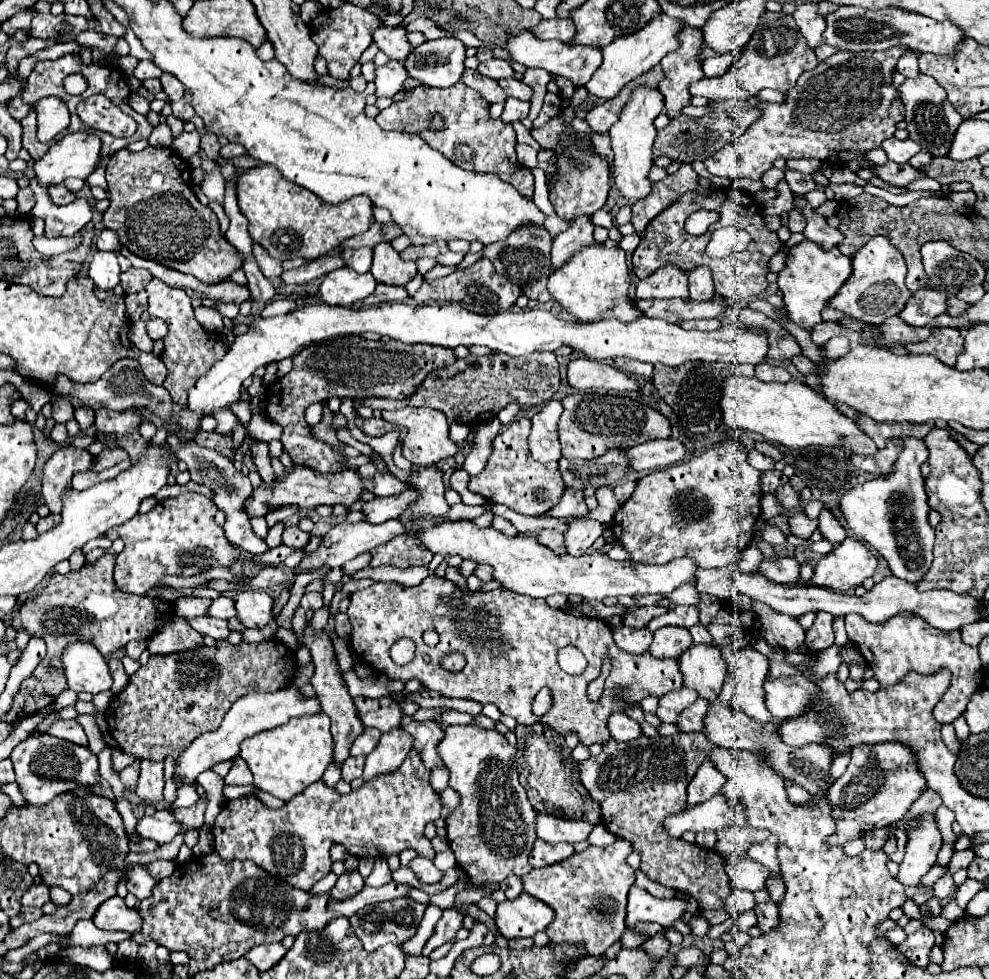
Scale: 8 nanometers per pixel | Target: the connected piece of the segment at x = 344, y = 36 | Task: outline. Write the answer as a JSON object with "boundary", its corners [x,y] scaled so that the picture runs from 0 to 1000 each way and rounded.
{"boundary":[[[348,4],[346,8],[340,10],[330,8],[313,22],[315,39],[322,45],[324,57],[332,63],[332,72],[338,80],[346,80],[346,82],[352,80],[354,69],[364,61],[366,53],[376,45],[376,31],[380,31],[380,27],[386,25],[388,22],[380,14],[358,4]]]}

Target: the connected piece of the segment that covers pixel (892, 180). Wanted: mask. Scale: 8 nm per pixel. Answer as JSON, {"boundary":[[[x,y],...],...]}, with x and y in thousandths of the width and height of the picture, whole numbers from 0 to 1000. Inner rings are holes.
{"boundary":[[[898,165],[896,170],[884,170],[884,168],[880,168],[880,172],[884,172],[884,176],[894,186],[898,186],[902,190],[918,190],[920,186],[936,180],[936,178],[930,178],[930,174],[922,172],[920,168],[906,168],[906,165]]]}

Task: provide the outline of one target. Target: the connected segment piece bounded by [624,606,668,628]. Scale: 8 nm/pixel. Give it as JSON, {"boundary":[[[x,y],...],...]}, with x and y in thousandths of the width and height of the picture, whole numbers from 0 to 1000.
{"boundary":[[[653,619],[653,621],[647,621],[647,623],[641,625],[641,627],[631,629],[631,637],[637,639],[637,641],[651,641],[659,631],[669,629],[669,627],[673,627],[673,625],[675,625],[675,623],[669,621],[669,619]]]}

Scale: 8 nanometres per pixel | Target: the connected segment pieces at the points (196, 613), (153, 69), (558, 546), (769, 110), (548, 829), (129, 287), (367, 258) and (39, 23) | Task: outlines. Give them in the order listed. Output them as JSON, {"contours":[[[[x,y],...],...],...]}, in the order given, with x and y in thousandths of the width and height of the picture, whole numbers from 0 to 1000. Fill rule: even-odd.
{"contours":[[[[180,611],[178,613],[178,627],[182,631],[210,629],[210,619],[212,617],[214,617],[212,611]]],[[[142,61],[138,72],[135,72],[135,78],[140,82],[150,82],[150,80],[162,80],[164,72],[160,67],[156,67],[152,61]]],[[[548,541],[544,543],[544,554],[558,560],[562,566],[572,566],[572,558],[570,558],[570,547],[564,541]]],[[[904,47],[896,53],[874,53],[863,55],[855,51],[847,51],[833,63],[829,63],[825,69],[813,74],[805,88],[795,96],[795,102],[791,106],[779,106],[768,104],[766,112],[770,112],[770,118],[766,125],[762,125],[750,139],[746,139],[736,149],[722,155],[718,161],[712,163],[716,176],[720,180],[732,180],[732,182],[760,182],[768,184],[775,174],[783,170],[783,163],[787,161],[827,161],[835,168],[857,168],[859,163],[866,163],[868,168],[880,168],[878,155],[884,151],[890,151],[890,147],[898,141],[902,141],[906,127],[914,123],[914,106],[910,104],[908,92],[902,88],[902,76],[906,72],[906,63],[912,55],[922,53],[918,47]]],[[[556,831],[542,834],[542,852],[554,862],[588,860],[595,856],[597,848],[599,848],[599,842],[590,838],[574,838],[574,836],[564,836]]],[[[131,274],[129,278],[123,278],[121,282],[121,290],[125,294],[127,300],[135,300],[135,298],[144,298],[146,292],[154,286],[156,282],[150,278],[150,276],[138,276],[138,274]]],[[[362,253],[362,255],[348,255],[346,264],[350,268],[352,274],[368,280],[374,278],[374,270],[376,270],[376,253]]],[[[38,14],[32,20],[30,37],[42,41],[55,41],[55,43],[73,43],[81,33],[87,33],[89,29],[91,25],[85,16]]]]}

